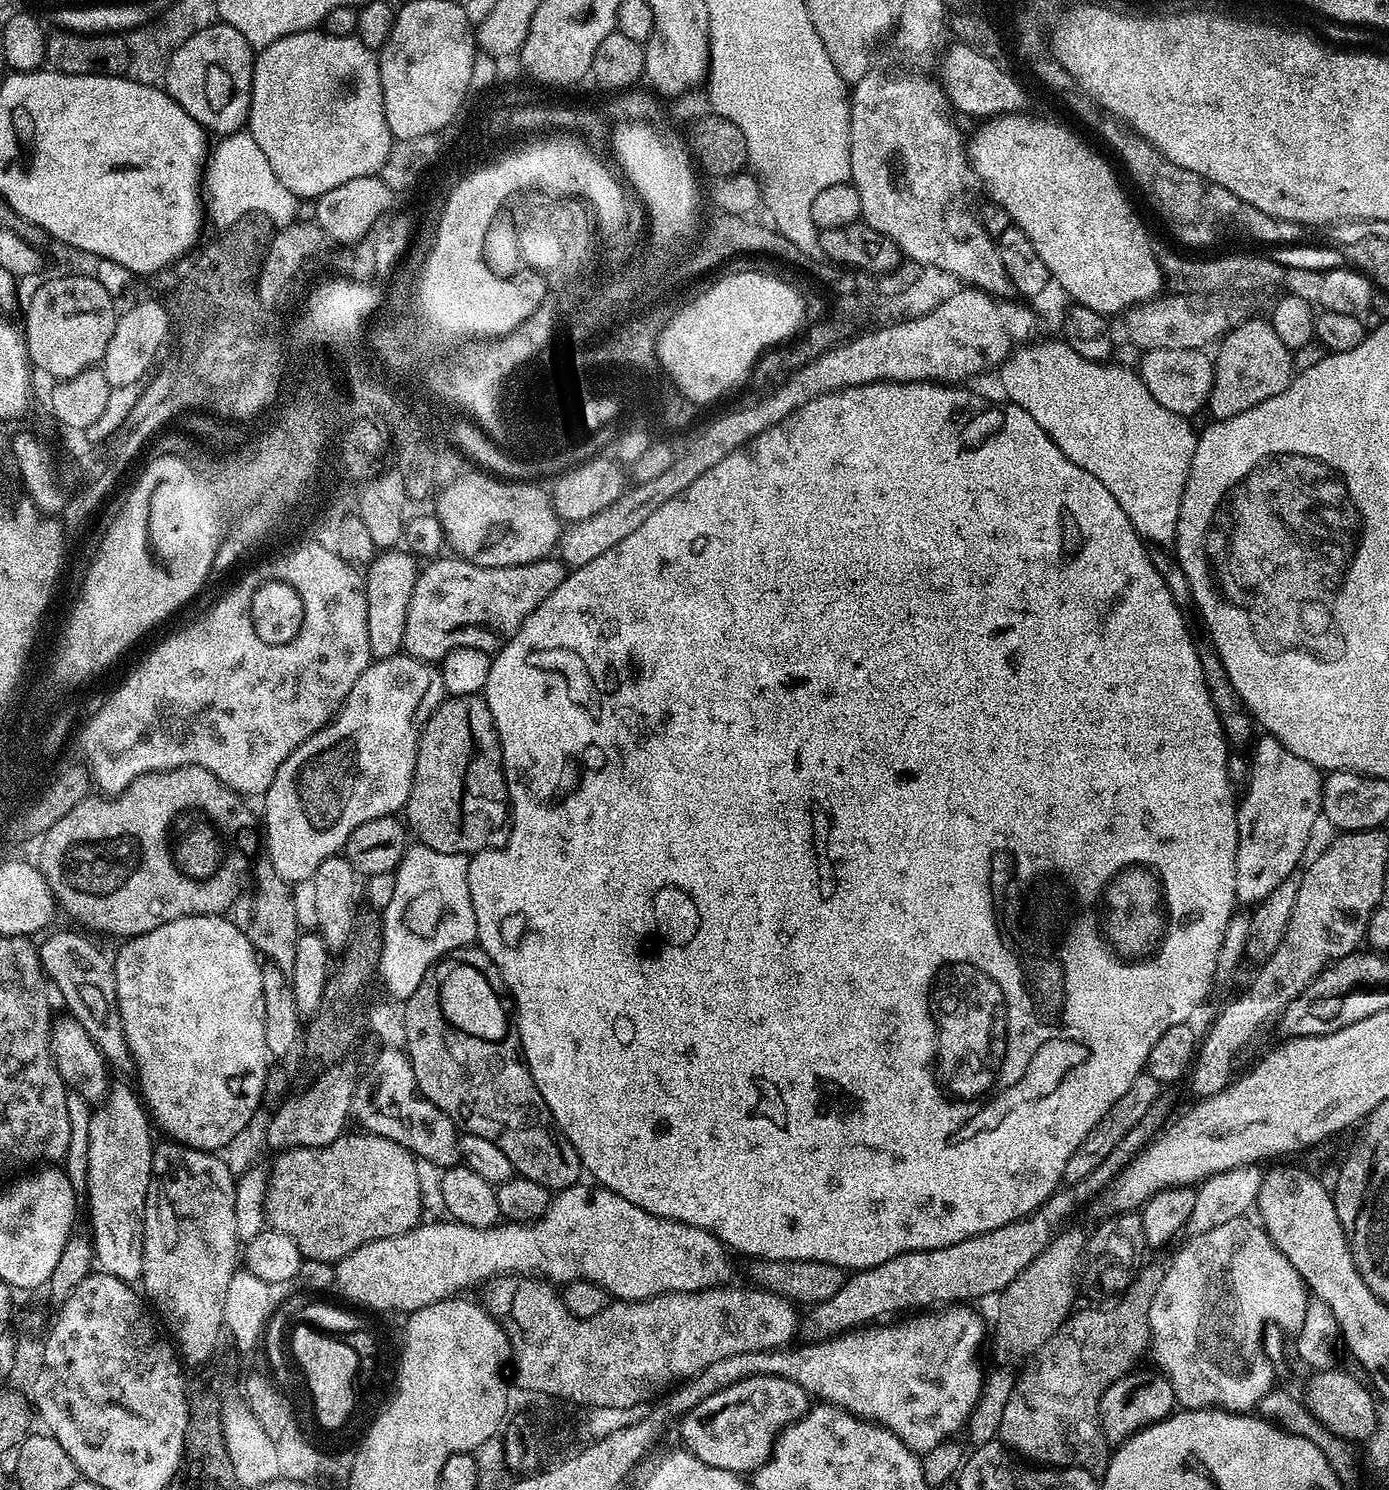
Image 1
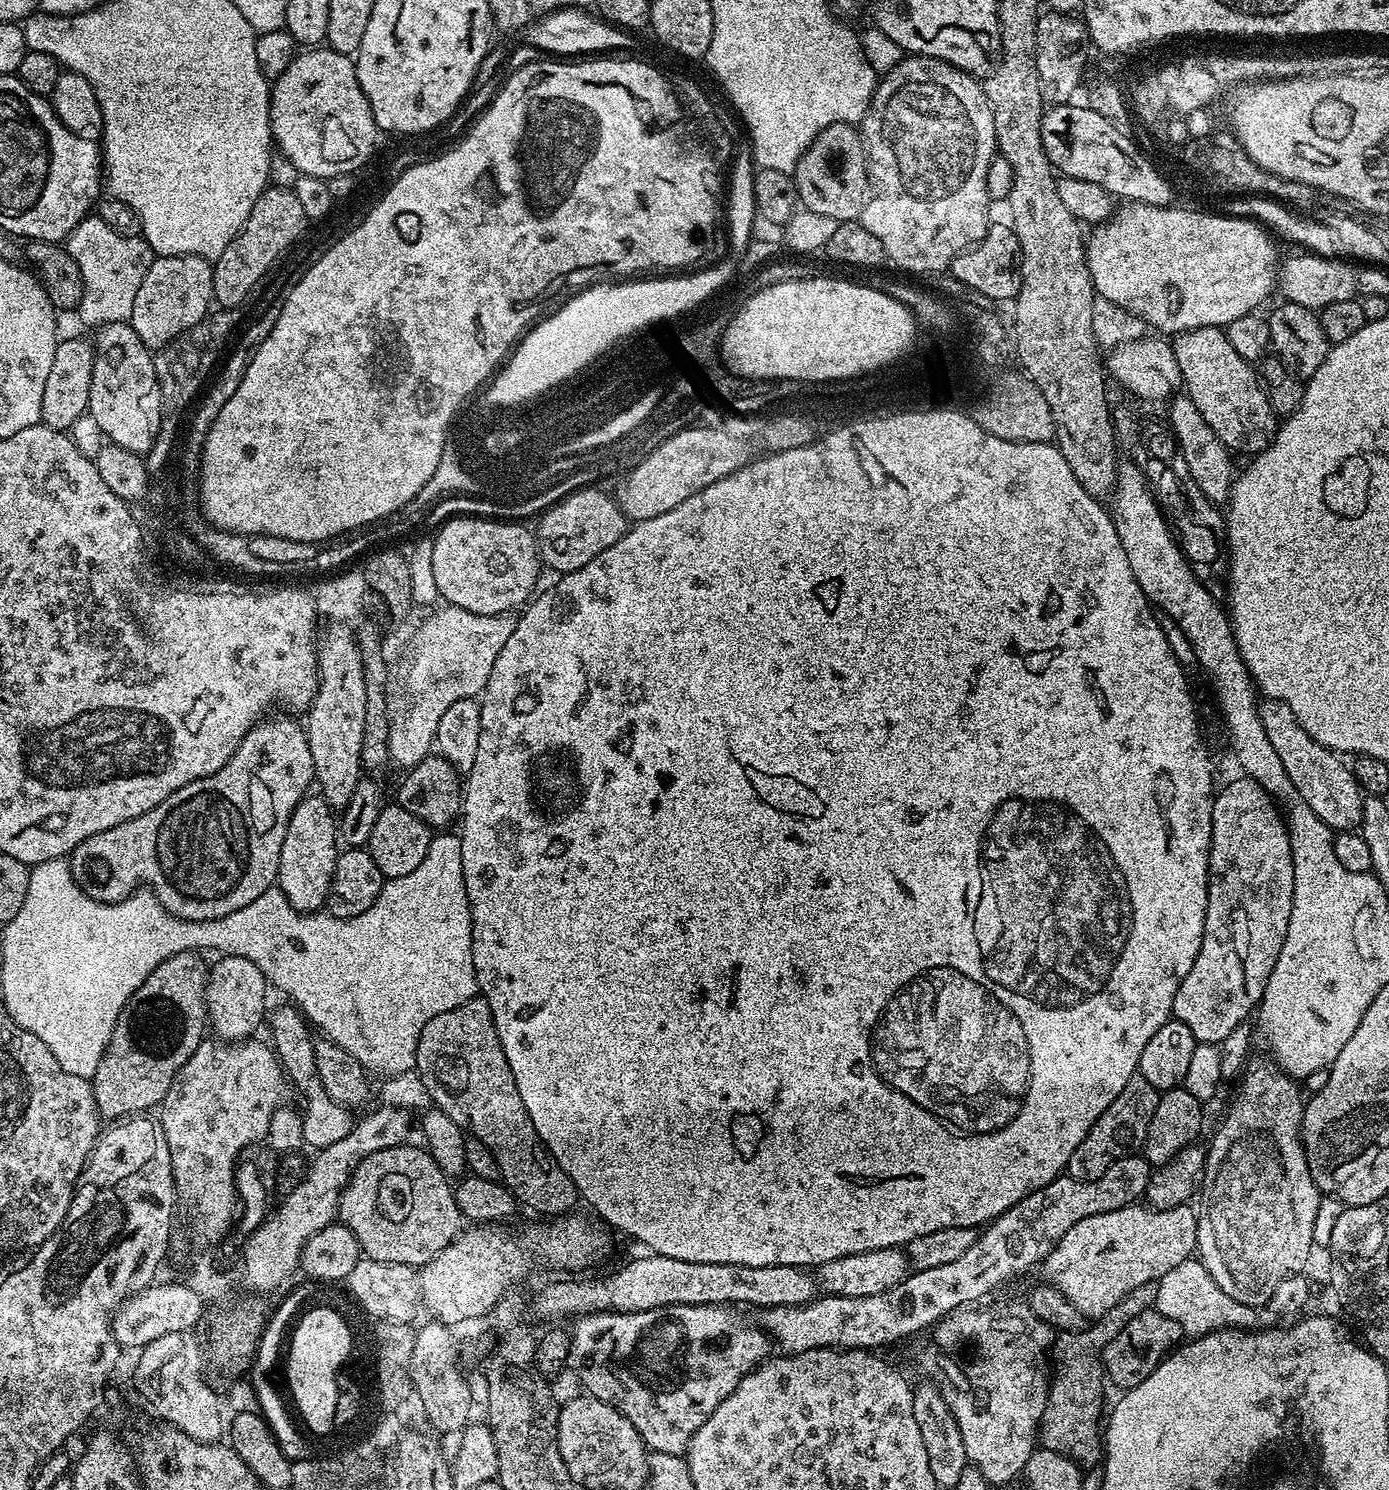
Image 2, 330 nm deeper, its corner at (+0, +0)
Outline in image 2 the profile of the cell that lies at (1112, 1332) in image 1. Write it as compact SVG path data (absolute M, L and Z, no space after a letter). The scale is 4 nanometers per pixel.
M1147 1284L1138 1286L1138 1290L1130 1290L1118 1306L1114 1306L1104 1316L1095 1317L1087 1327L1077 1332L1061 1331L1055 1337L1050 1353L1050 1383L1048 1386L1048 1397L1046 1398L1046 1410L1040 1419L1040 1430L1038 1440L1043 1447L1054 1450L1066 1458L1070 1458L1081 1466L1099 1465L1102 1460L1102 1416L1100 1411L1104 1408L1104 1386L1106 1387L1106 1377L1104 1365L1101 1363L1101 1356L1105 1346L1123 1330L1128 1322L1135 1315L1151 1309L1156 1302L1158 1294L1158 1284Z

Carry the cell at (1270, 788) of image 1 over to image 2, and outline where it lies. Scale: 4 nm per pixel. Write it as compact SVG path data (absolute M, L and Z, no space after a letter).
M1241 775L1239 779L1230 781L1221 792L1219 789L1212 801L1212 849L1208 859L1208 897L1206 898L1206 922L1202 934L1202 946L1198 950L1198 958L1194 958L1194 966L1190 966L1190 974L1182 978L1182 986L1178 986L1178 994L1174 994L1173 1017L1186 1025L1190 1034L1194 1034L1197 1044L1219 1046L1230 1034L1230 1030L1247 1021L1251 1017L1251 1012L1253 1015L1257 1011L1260 1000L1264 997L1266 982L1274 970L1274 962L1278 962L1278 954L1282 954L1282 942L1286 942L1286 926L1290 926L1290 910L1294 902L1294 862L1285 819L1261 784L1254 782L1246 775Z

